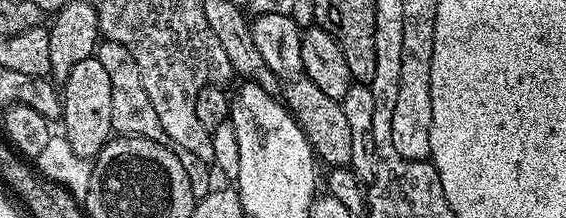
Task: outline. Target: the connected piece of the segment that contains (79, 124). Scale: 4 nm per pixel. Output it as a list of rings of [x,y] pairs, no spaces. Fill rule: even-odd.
[[[97,56],[81,60],[81,64],[76,64],[73,72],[69,72],[69,76],[62,79],[61,97],[63,99],[62,137],[67,139],[69,148],[73,148],[76,156],[82,156],[87,146],[91,146],[92,155],[98,156],[104,144],[110,142],[113,137],[111,129],[113,91],[109,85],[109,76]]]

